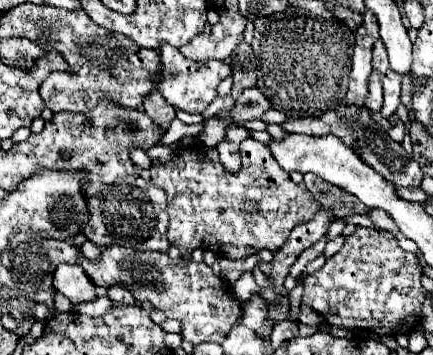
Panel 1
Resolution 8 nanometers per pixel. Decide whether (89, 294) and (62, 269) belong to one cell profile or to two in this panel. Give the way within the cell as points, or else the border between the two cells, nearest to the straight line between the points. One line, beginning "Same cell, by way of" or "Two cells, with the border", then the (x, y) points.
Same cell, by way of (75, 283)

